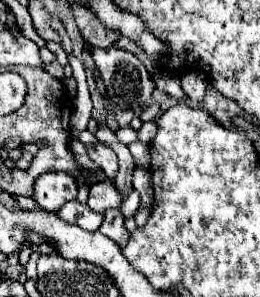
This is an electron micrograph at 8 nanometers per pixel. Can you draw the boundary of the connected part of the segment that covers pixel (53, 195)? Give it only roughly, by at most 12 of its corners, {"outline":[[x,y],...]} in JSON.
{"outline":[[63,172],[41,174],[35,202],[57,212],[77,200],[77,178]]}

